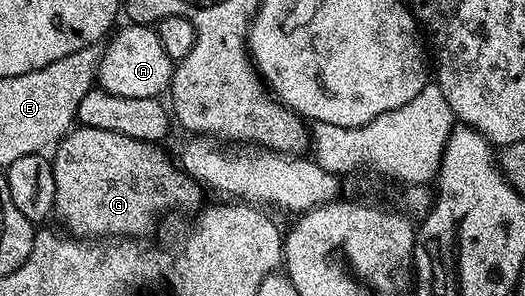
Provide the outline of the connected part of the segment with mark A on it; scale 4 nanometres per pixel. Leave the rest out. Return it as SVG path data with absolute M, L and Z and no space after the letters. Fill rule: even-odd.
M147 24L126 25L120 25L106 39L103 58L99 62L98 89L113 96L159 98L166 95L171 85L173 63L169 56L165 56L165 48L161 48L157 32Z

